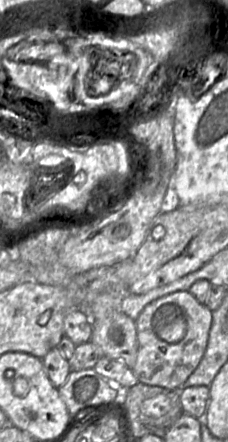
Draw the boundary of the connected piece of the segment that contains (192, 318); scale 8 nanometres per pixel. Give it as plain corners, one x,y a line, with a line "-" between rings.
177,291
146,305
136,320
138,351
133,372
138,381
180,390
204,356
212,326
212,313
190,291

